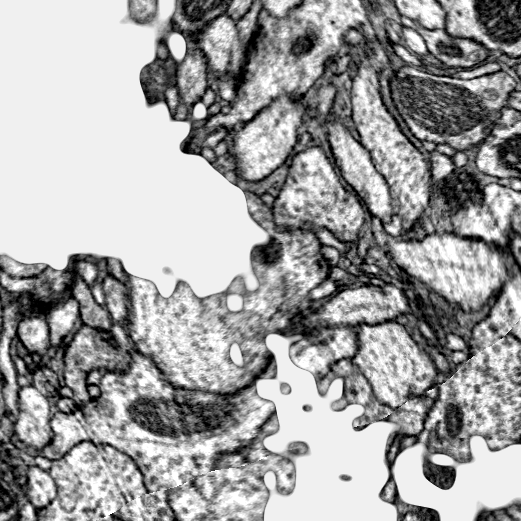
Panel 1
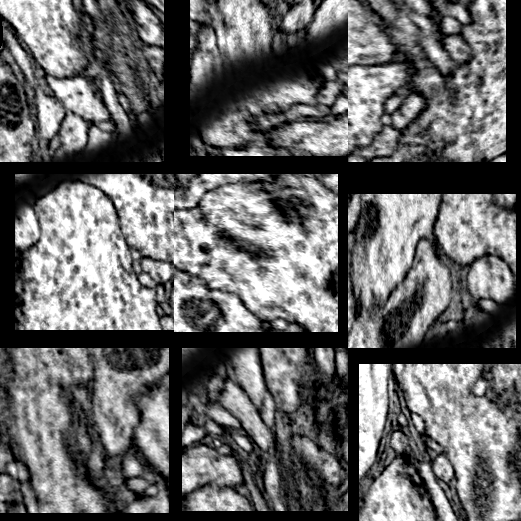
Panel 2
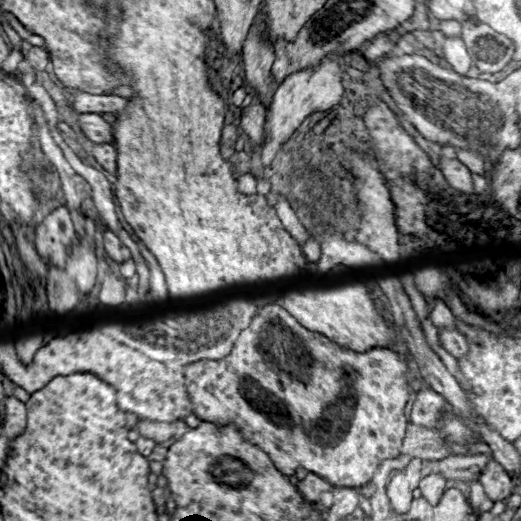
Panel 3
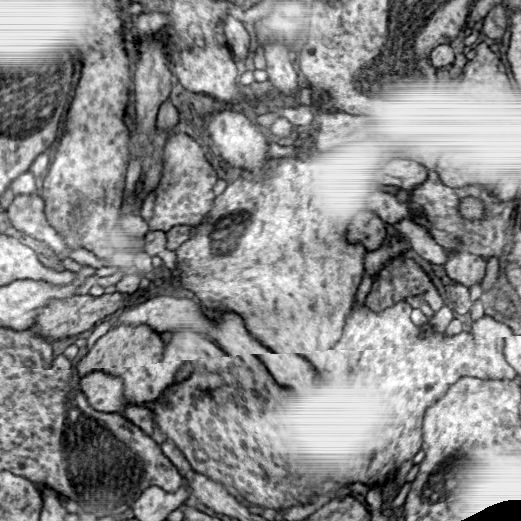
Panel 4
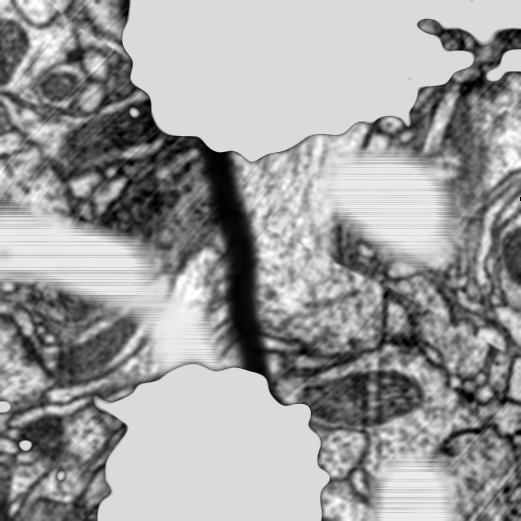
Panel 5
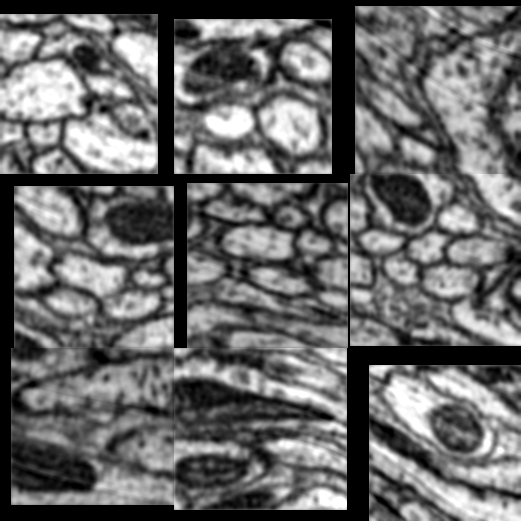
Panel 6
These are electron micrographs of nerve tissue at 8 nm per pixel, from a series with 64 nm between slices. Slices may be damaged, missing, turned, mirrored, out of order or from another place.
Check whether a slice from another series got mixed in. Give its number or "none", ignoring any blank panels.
6

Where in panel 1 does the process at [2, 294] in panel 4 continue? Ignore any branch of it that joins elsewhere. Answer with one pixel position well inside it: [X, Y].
[444, 266]

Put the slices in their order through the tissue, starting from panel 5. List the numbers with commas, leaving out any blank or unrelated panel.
5, 3, 2, 1, 4

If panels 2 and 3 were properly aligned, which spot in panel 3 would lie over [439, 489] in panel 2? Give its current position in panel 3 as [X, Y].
[35, 77]

